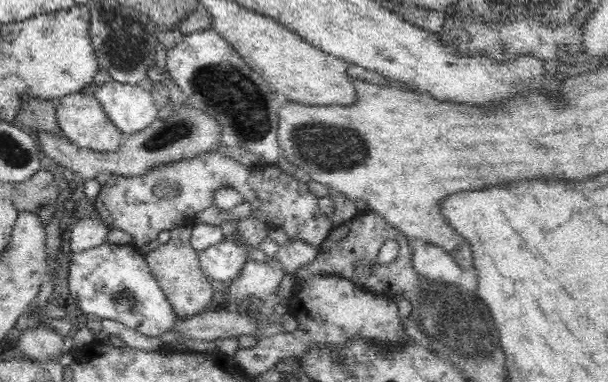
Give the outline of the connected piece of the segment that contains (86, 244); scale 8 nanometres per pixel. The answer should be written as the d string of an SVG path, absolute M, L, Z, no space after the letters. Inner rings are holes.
M99 214L81 217L71 231L71 251L78 253L106 243L109 227Z

